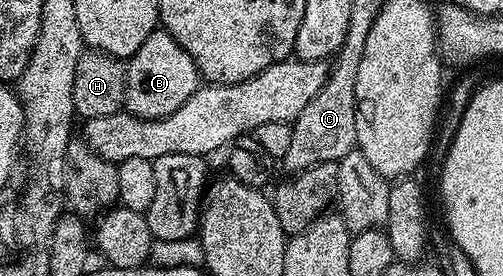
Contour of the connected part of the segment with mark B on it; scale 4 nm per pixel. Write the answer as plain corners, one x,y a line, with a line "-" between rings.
157,29
142,41
132,58
127,60
126,93
123,110
129,115
138,115
142,119
160,119
163,115
174,113
201,86
202,76
196,67
196,59
170,37
170,33

